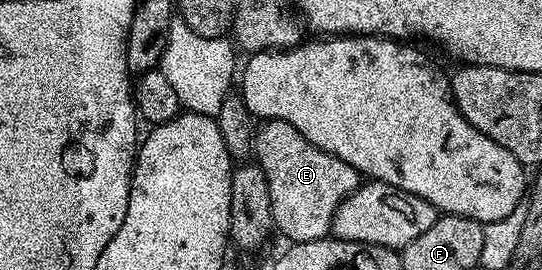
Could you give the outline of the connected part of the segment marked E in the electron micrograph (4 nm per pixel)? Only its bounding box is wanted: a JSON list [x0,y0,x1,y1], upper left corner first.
[254,119,362,243]

